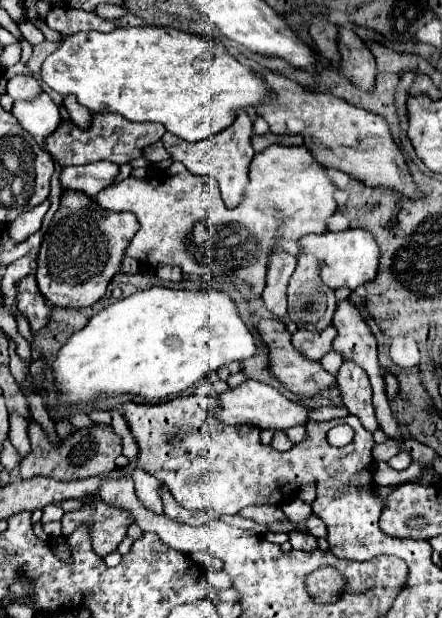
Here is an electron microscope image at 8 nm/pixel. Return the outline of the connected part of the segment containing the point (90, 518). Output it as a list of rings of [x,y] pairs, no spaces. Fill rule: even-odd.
[[[92,495],[88,499],[92,499],[88,505],[62,515],[62,535],[70,537],[80,523],[90,523],[92,549],[96,555],[104,557],[118,549],[120,541],[126,537],[126,531],[134,521],[128,517],[128,513],[124,513],[124,509],[104,505],[104,501],[100,501],[100,495]]]

